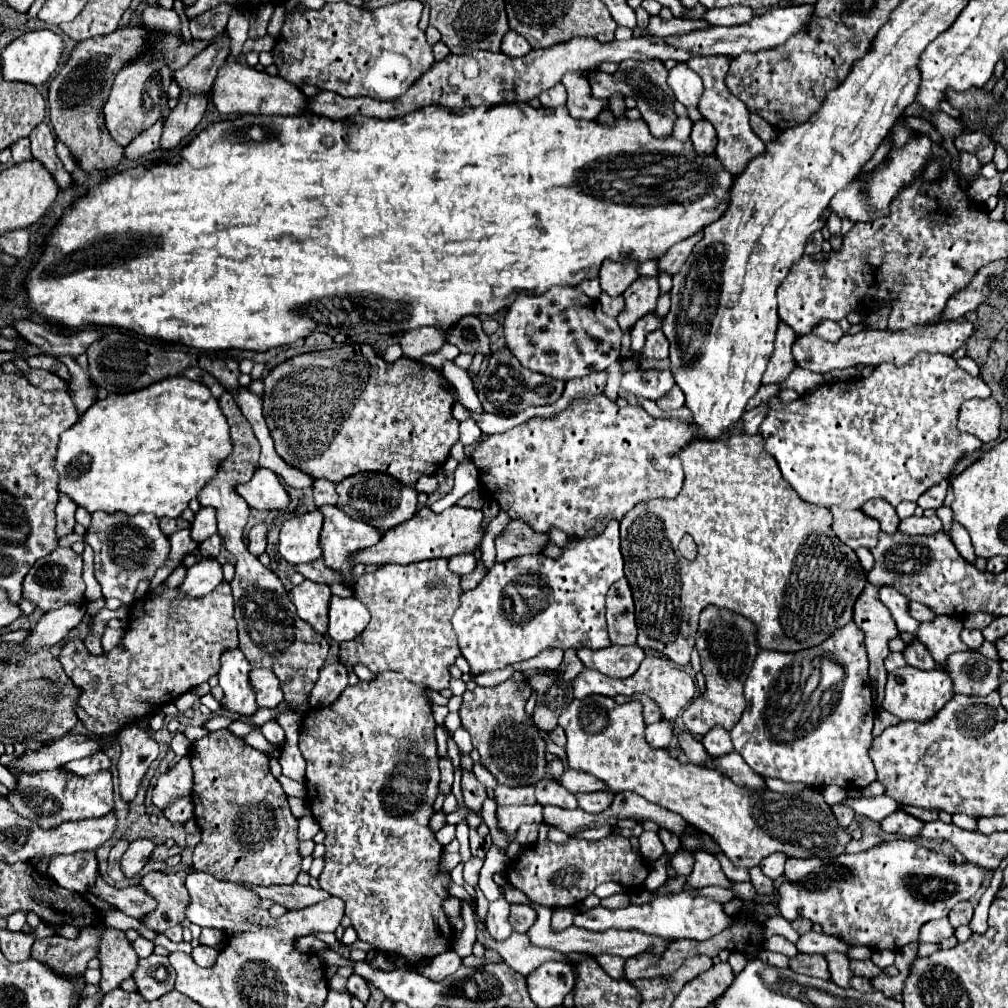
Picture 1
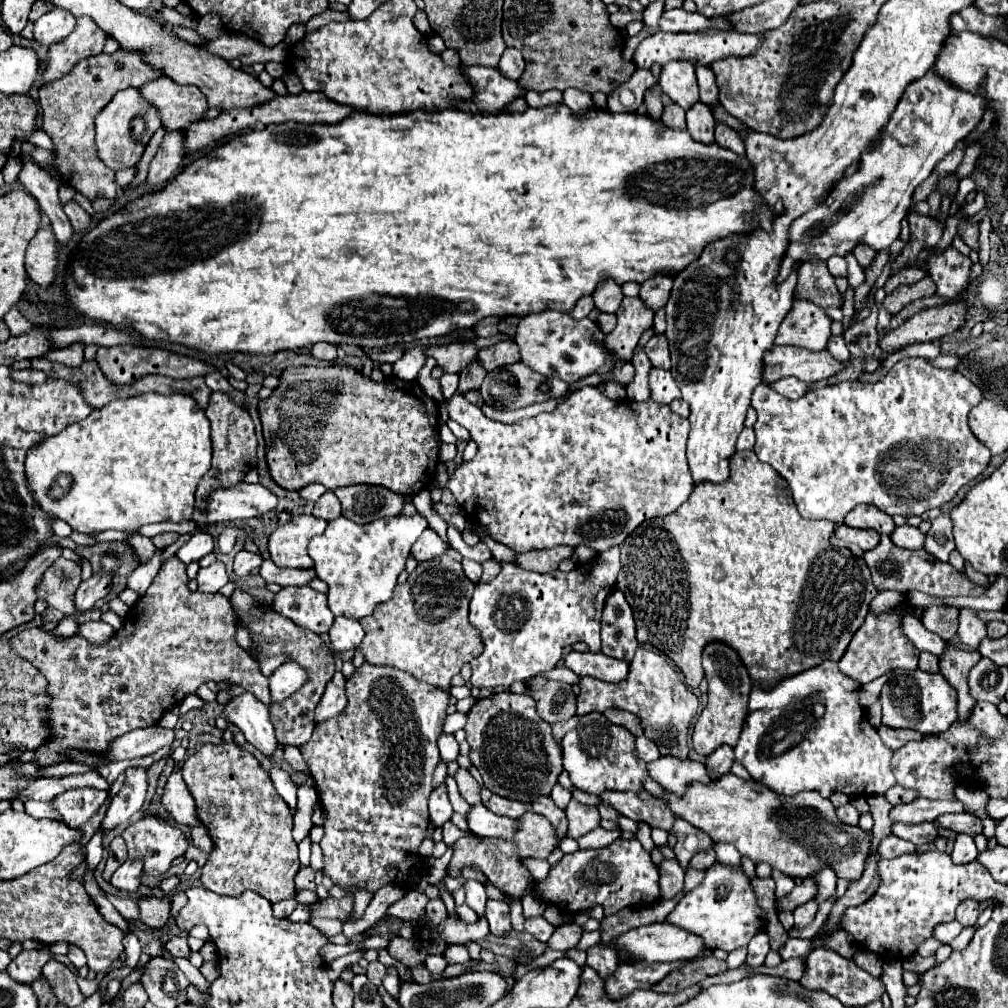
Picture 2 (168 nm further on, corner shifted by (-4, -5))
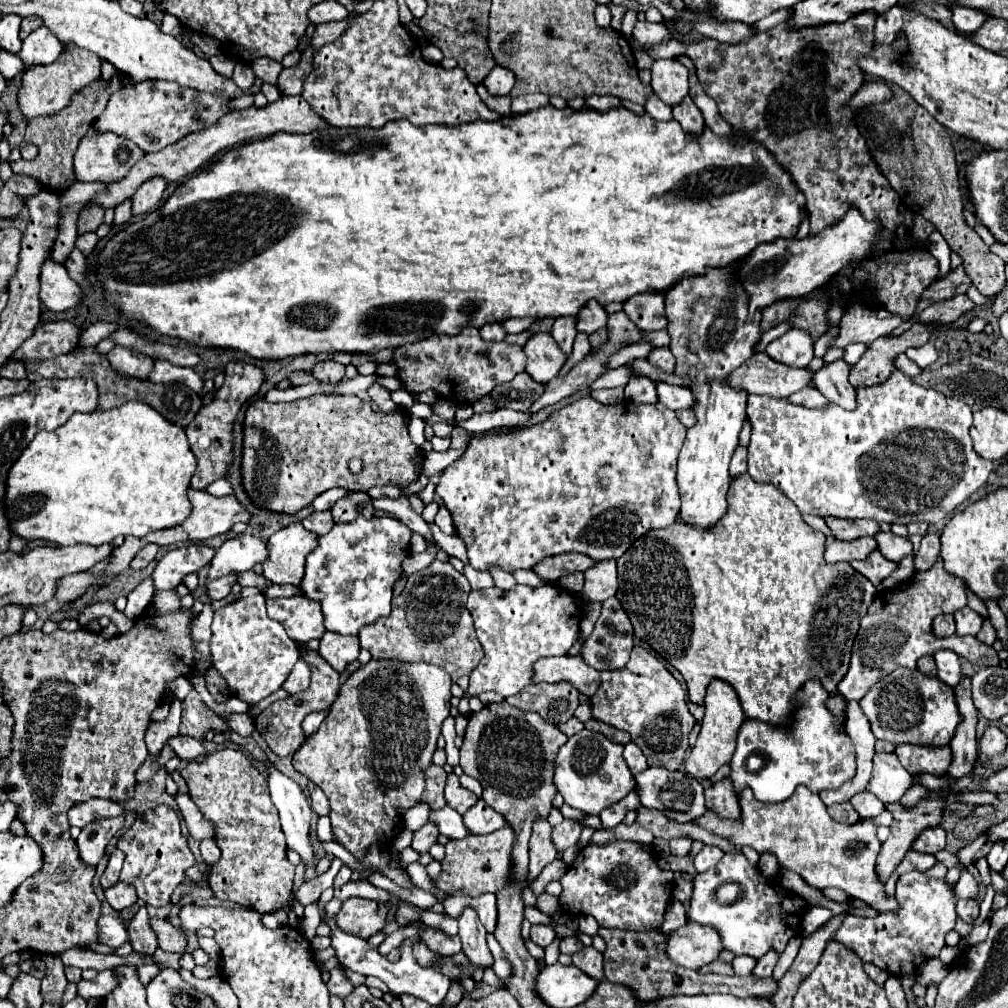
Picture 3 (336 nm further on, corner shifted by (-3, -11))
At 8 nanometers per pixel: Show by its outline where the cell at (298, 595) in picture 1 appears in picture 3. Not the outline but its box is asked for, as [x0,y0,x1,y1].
[266,595,324,643]

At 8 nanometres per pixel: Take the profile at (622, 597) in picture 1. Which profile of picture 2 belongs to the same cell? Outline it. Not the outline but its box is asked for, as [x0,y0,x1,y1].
[601,589,639,661]

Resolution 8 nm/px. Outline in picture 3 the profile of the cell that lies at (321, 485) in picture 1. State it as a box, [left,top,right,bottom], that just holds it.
[302,511,334,535]

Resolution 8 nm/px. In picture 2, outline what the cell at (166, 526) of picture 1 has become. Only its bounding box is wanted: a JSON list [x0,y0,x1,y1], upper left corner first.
[153,533,179,549]

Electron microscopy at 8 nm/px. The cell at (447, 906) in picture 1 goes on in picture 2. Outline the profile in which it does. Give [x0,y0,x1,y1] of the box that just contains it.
[427,899,449,925]

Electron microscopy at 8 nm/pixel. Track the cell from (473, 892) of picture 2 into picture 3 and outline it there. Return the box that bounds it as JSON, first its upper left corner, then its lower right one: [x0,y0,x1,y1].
[458,909,492,969]

